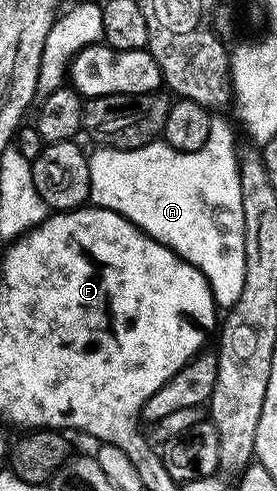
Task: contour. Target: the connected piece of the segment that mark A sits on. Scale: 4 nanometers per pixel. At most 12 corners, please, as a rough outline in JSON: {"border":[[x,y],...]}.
{"border":[[233,129],[88,154],[94,206],[243,295]]}

